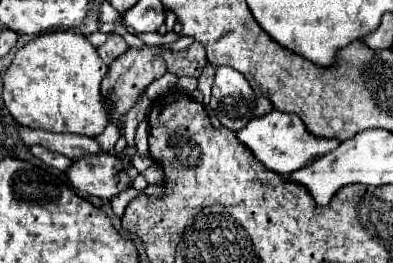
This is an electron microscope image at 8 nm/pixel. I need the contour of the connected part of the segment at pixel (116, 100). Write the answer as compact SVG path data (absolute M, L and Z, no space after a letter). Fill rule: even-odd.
M183 36L183 38L179 38L177 42L173 42L173 44L169 44L169 46L161 46L161 48L151 46L151 48L143 48L143 50L129 48L123 56L119 56L119 58L109 66L109 72L107 72L107 76L103 78L103 82L101 82L101 94L105 96L105 100L107 100L107 104L109 104L109 118L111 118L113 122L121 120L121 118L137 104L137 100L145 94L147 86L149 86L153 80L161 78L161 76L167 72L165 60L159 56L161 50L173 50L173 52L175 52L175 50L187 48L187 46L193 44L193 42L195 42L195 40L193 40L191 36Z

